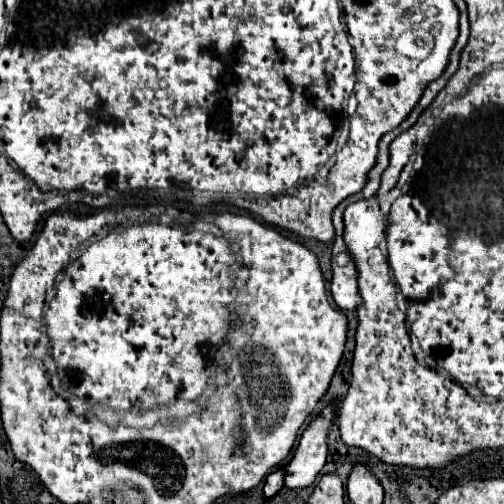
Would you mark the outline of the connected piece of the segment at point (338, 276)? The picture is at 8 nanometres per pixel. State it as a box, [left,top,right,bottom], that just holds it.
[331,262,361,312]

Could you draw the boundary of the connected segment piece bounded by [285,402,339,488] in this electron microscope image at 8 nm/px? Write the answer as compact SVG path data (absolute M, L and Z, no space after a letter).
M329 402L301 434L295 456L287 464L287 488L305 488L315 482L327 460L327 436L331 432L337 408L339 402Z

